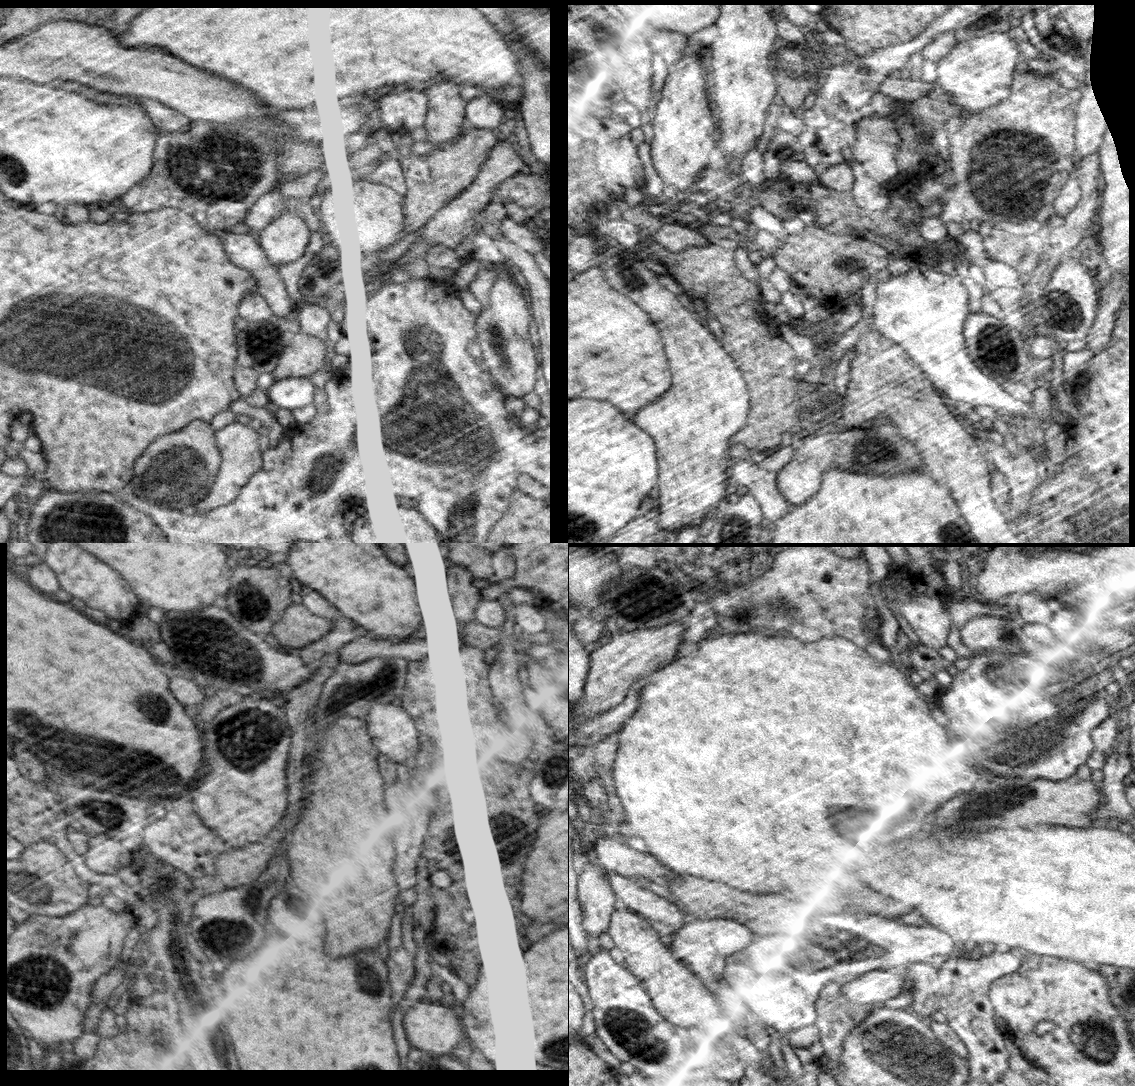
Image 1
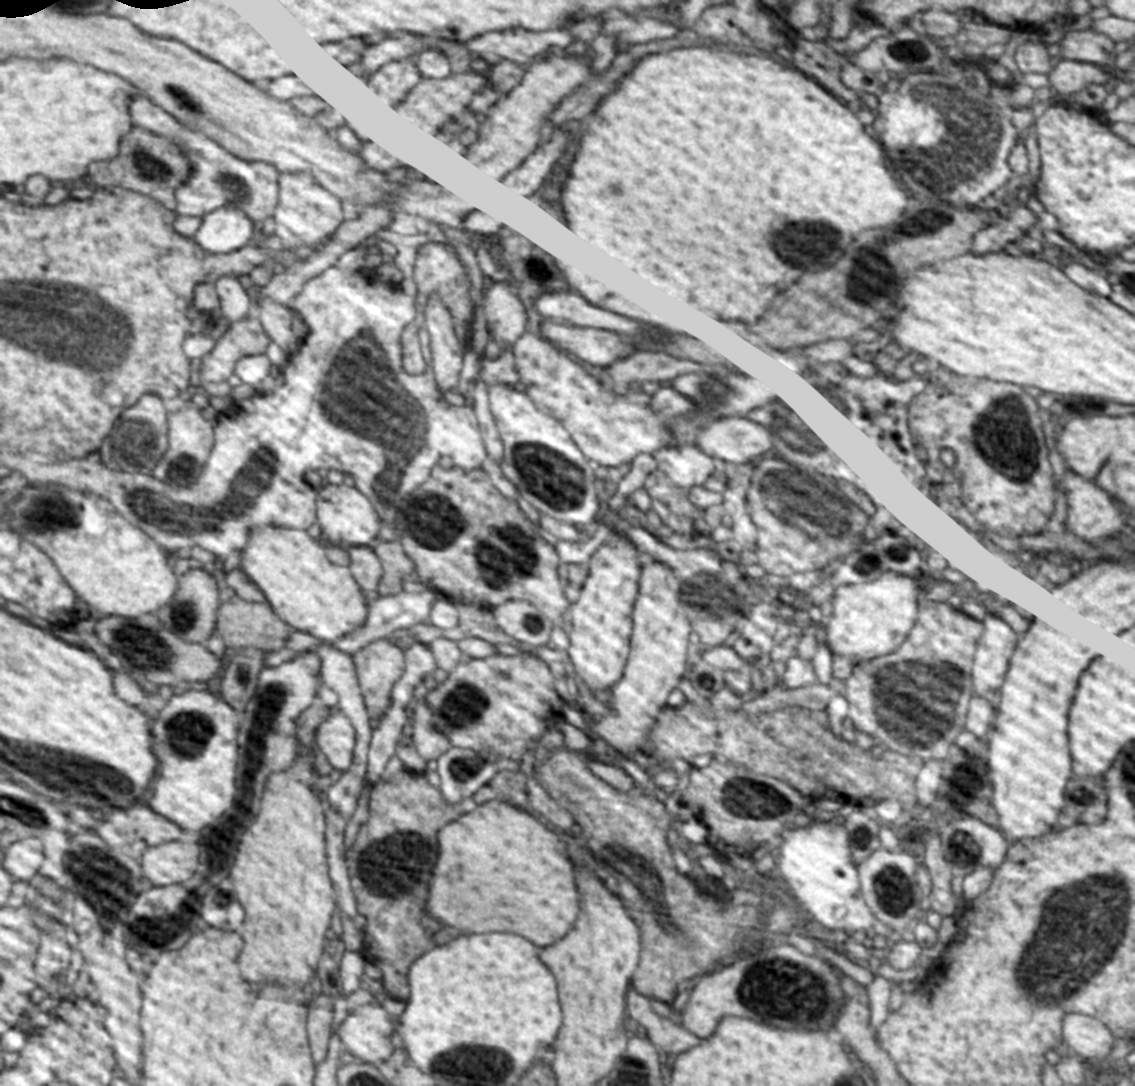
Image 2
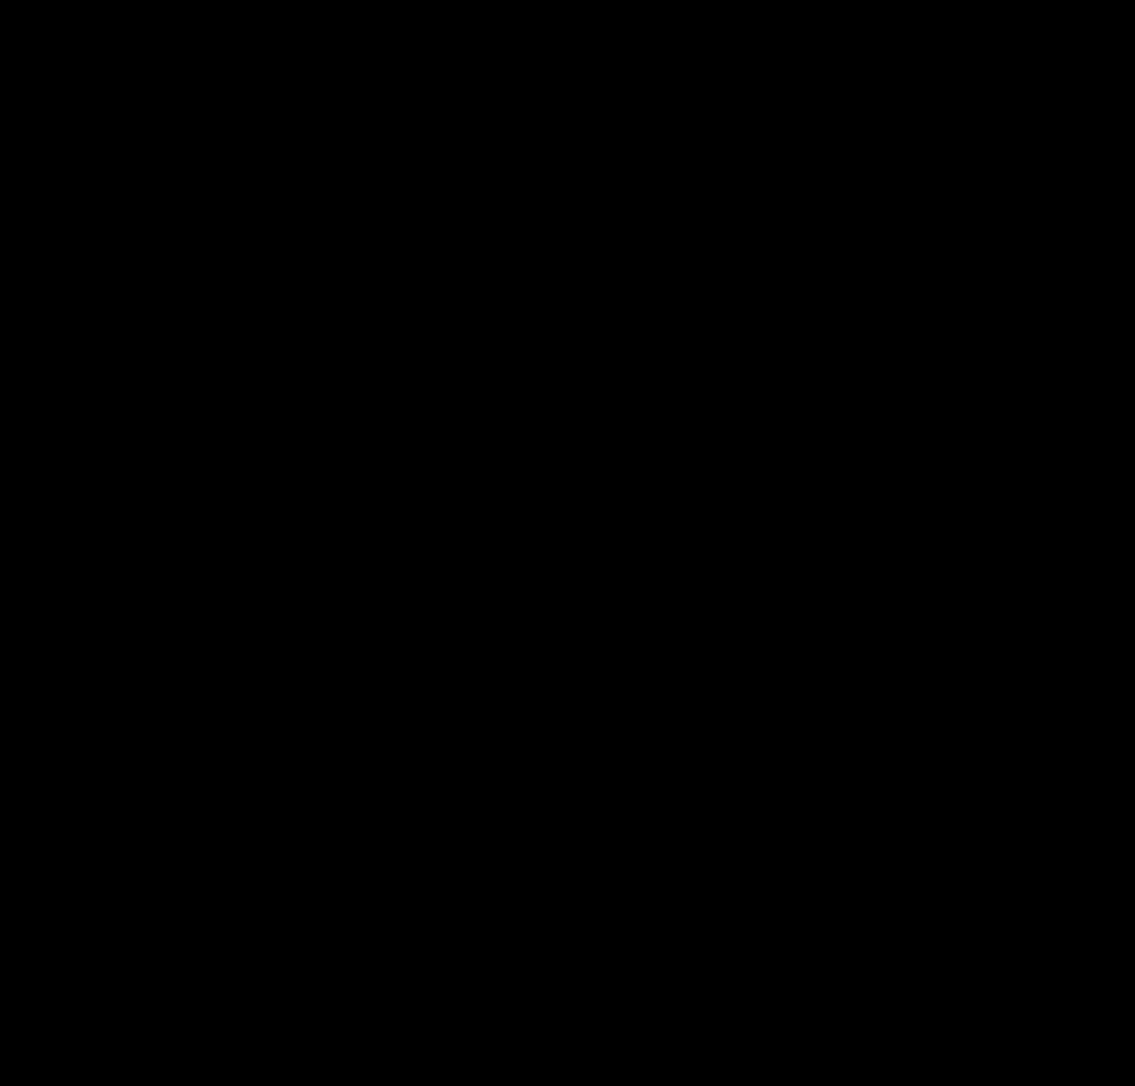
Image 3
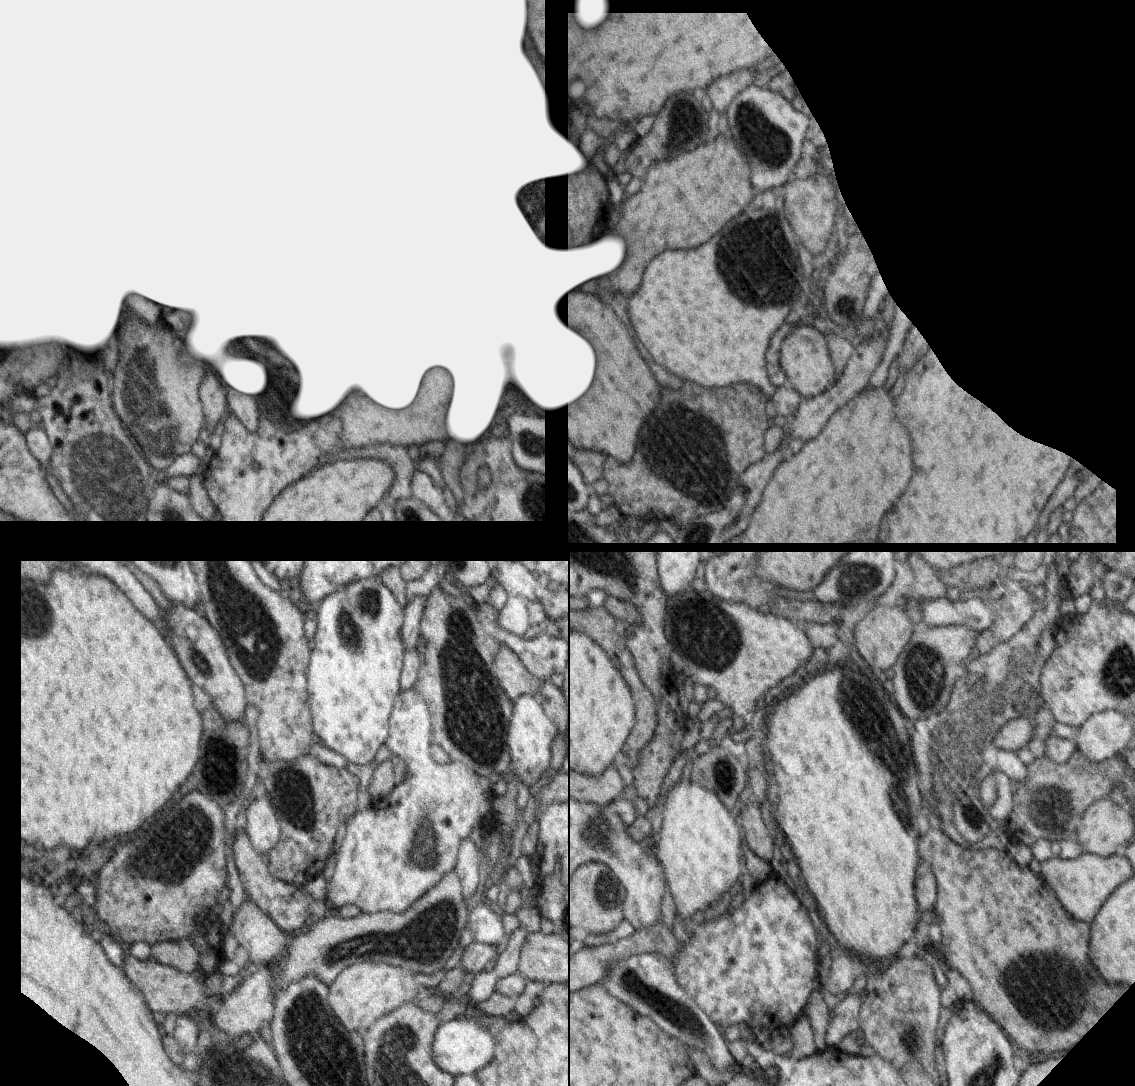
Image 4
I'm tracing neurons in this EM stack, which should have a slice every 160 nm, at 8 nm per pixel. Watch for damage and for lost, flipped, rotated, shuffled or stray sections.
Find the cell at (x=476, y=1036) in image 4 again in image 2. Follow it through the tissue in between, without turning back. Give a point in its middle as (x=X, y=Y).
(x=229, y=229)

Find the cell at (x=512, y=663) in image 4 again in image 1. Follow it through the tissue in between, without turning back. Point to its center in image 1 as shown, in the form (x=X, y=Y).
(x=478, y=561)

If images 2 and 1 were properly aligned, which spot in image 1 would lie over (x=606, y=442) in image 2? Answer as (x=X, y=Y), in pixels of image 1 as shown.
(x=696, y=1008)

